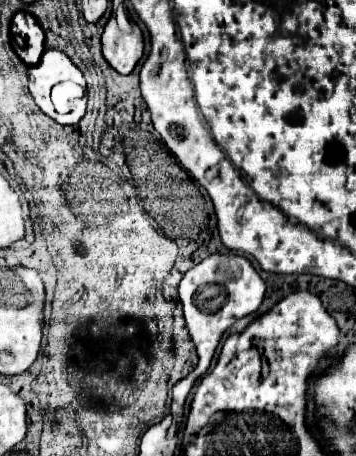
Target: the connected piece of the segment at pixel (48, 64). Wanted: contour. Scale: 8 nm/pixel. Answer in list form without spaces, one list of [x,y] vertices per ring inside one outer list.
[[[46,50],[36,66],[28,68],[30,78],[30,94],[34,96],[40,110],[56,120],[58,124],[78,124],[86,112],[86,108],[80,104],[72,114],[58,114],[50,102],[50,88],[62,80],[72,80],[80,86],[86,86],[86,80],[82,72],[72,64],[72,60],[60,52],[60,50]]]

